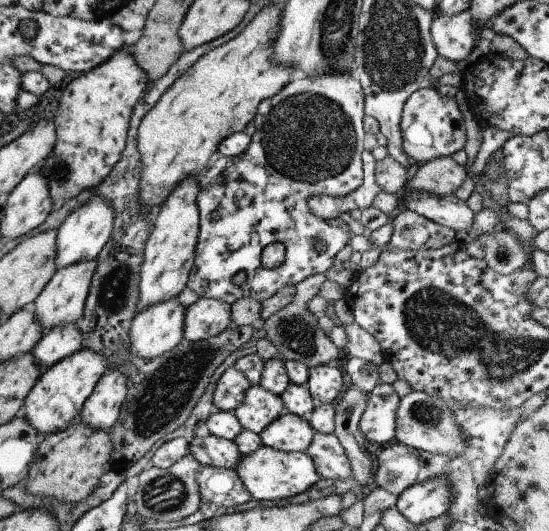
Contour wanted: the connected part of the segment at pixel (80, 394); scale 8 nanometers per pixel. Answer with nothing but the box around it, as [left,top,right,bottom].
[20,348,107,436]

